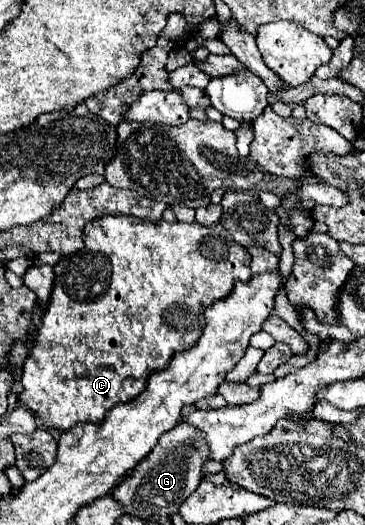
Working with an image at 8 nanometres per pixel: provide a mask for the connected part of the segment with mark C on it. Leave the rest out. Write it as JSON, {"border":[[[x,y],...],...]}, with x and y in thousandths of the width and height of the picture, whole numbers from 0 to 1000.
{"border":[[[282,410],[271,417],[255,417],[233,429],[227,436],[227,482],[205,486],[205,493],[195,490],[195,497],[178,490],[162,493],[162,501],[145,509],[151,520],[151,535],[145,535],[145,554],[140,554],[140,570],[123,585],[123,596],[112,604],[112,619],[101,623],[96,634],[96,653],[63,691],[58,703],[58,733],[63,745],[52,749],[52,764],[85,779],[90,787],[101,787],[112,794],[112,802],[129,813],[151,813],[151,817],[189,817],[211,806],[277,806],[288,787],[342,764],[370,760],[403,733],[403,722],[414,710],[441,707],[458,699],[458,691],[468,688],[468,680],[485,669],[518,665],[523,657],[540,653],[540,646],[556,634],[562,623],[562,608],[556,608],[556,592],[584,581],[595,570],[616,570],[644,535],[649,531],[682,531],[688,528],[688,512],[682,512],[682,497],[688,486],[671,478],[671,470],[649,467],[627,444],[595,425],[578,432],[556,432],[545,425],[458,425],[458,421],[436,421],[436,425],[408,425],[408,421],[386,421],[370,413],[315,413],[315,410]]]}

